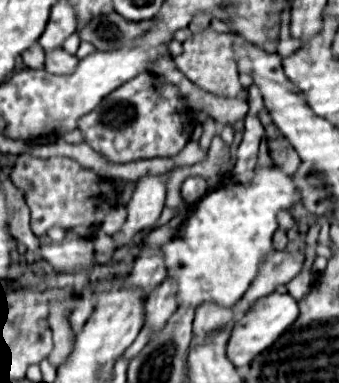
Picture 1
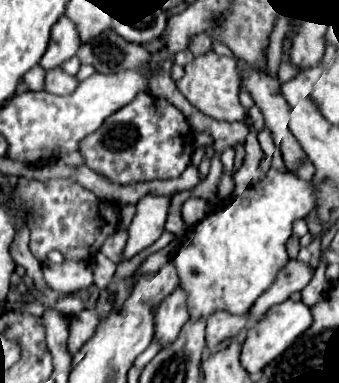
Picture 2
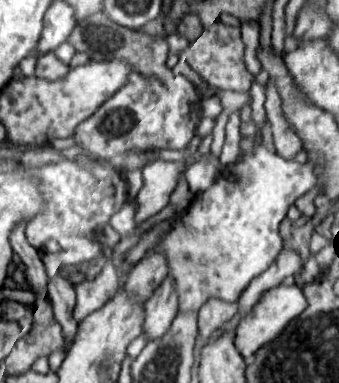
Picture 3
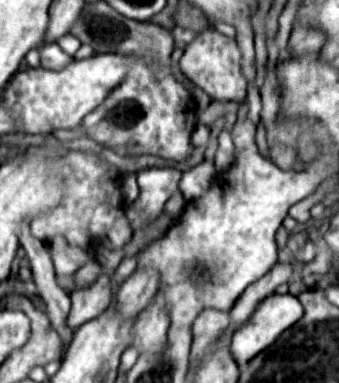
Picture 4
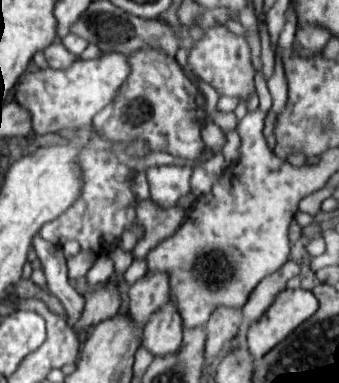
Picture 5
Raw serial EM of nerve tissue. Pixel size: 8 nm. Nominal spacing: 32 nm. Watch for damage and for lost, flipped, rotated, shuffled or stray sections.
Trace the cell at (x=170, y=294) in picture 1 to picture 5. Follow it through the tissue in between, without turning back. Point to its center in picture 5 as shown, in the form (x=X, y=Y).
(x=163, y=334)

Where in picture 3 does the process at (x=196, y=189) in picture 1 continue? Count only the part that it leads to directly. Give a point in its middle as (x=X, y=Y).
(x=200, y=176)

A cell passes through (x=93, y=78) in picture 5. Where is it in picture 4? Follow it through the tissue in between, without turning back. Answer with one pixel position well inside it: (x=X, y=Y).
(x=43, y=101)

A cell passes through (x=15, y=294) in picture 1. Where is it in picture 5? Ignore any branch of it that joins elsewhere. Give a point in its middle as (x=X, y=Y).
(x=62, y=347)

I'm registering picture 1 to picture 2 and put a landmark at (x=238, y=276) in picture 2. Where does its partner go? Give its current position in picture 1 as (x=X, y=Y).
(x=225, y=269)

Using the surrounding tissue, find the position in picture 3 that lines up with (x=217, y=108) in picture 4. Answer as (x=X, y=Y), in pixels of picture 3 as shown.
(x=222, y=100)

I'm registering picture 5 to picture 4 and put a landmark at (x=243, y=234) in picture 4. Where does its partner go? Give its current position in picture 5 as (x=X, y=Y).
(x=254, y=229)

